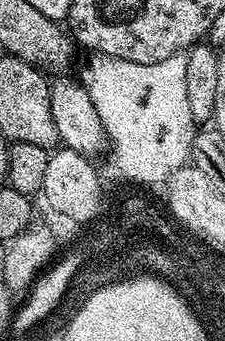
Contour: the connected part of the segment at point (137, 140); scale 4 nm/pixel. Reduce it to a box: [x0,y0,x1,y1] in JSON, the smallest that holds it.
[80,52,196,176]

